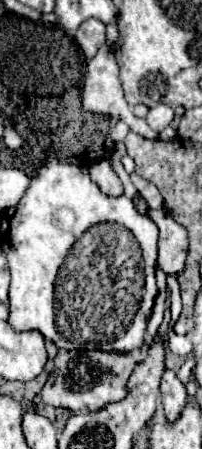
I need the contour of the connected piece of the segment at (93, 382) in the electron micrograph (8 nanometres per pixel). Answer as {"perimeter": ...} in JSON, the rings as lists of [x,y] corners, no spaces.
{"perimeter":[[[60,349],[54,359],[54,371],[42,389],[46,405],[78,411],[98,411],[108,403],[122,401],[126,397],[126,383],[134,371],[136,361],[130,353],[120,351],[64,351]]]}

